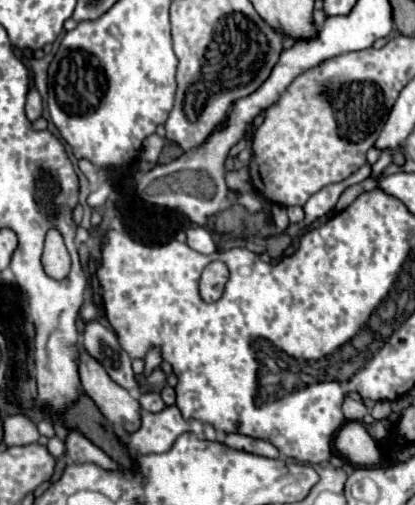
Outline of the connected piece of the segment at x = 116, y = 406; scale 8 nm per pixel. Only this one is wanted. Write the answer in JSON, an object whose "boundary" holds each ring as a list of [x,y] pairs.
{"boundary":[[[79,347],[79,379],[83,391],[95,401],[99,411],[121,431],[131,433],[139,427],[141,411],[137,399],[117,385],[103,365]]]}

